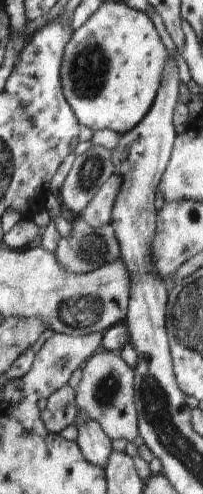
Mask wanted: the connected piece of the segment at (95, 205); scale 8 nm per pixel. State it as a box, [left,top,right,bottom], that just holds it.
[79,173,123,228]

